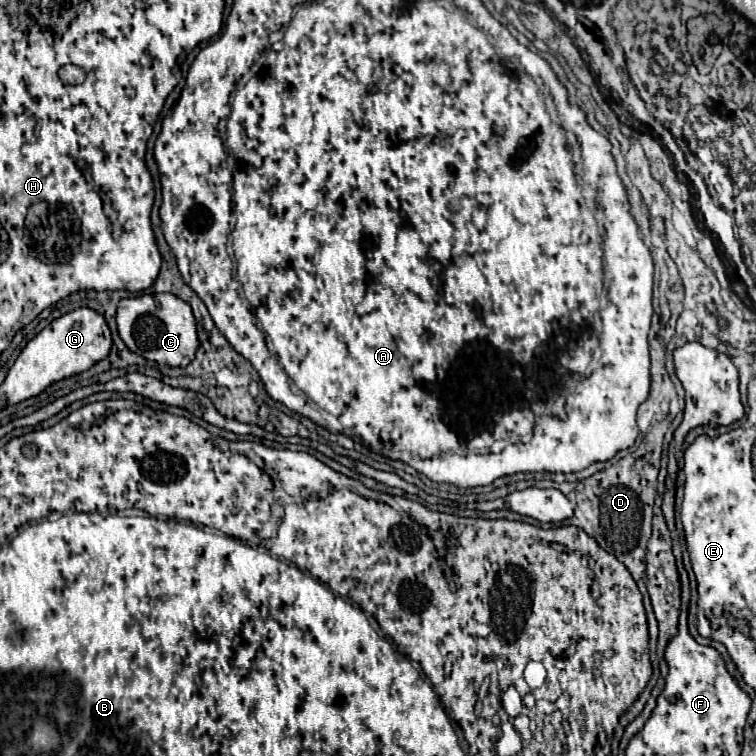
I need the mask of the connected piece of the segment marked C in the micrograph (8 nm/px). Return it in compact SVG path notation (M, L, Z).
M155 292L121 300L117 306L117 328L119 336L131 352L167 366L187 366L193 362L199 348L197 322L193 318L191 306L169 292Z

